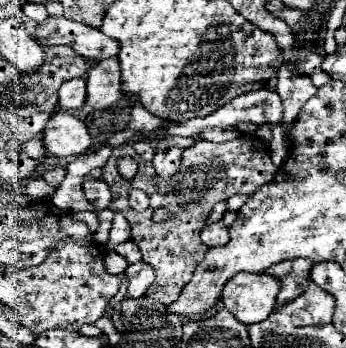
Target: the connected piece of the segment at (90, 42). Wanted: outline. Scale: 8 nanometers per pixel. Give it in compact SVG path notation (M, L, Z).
M46 17L46 21L36 25L34 37L46 47L54 45L72 47L74 53L84 59L118 55L118 43L114 39L106 37L94 27L68 21L64 17Z

